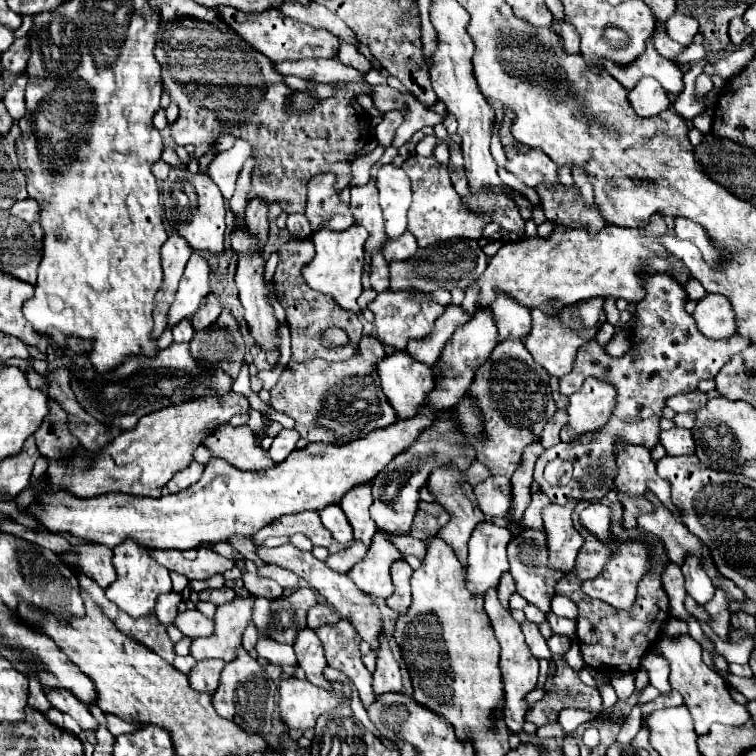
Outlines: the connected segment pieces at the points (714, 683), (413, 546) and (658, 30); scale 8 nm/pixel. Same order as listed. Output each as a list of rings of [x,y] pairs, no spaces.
[[[689,634],[679,636],[679,638],[661,636],[661,640],[657,642],[657,648],[661,650],[661,654],[671,664],[669,682],[671,682],[673,690],[677,690],[683,696],[685,706],[689,708],[689,712],[691,712],[691,716],[695,720],[697,734],[709,734],[709,728],[711,728],[713,722],[721,722],[725,726],[743,726],[743,724],[747,724],[751,720],[747,708],[733,702],[729,692],[727,692],[727,686],[723,688],[723,676],[719,672],[711,670],[703,662],[701,644],[697,640],[693,640]]]
[[[391,536],[395,546],[401,550],[403,556],[417,556],[419,560],[425,558],[427,554],[427,546],[423,540],[417,540],[413,536]]]
[[[659,20],[659,24],[655,26],[655,34],[653,34],[653,46],[657,52],[661,52],[665,58],[673,58],[679,52],[683,52],[683,46],[679,42],[673,42],[667,34],[665,34],[665,24]]]

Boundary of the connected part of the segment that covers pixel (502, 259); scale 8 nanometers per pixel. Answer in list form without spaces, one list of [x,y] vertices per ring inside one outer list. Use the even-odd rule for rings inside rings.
[[[655,214],[651,224],[647,228],[643,228],[643,230],[605,226],[591,242],[589,242],[585,230],[569,230],[569,232],[555,230],[551,234],[551,238],[547,238],[547,240],[529,242],[529,238],[525,238],[521,242],[505,244],[489,260],[489,266],[487,266],[485,274],[481,274],[481,278],[477,278],[477,282],[475,282],[479,286],[475,306],[483,308],[483,310],[491,310],[493,298],[499,292],[509,294],[513,300],[517,300],[521,306],[525,306],[529,310],[541,308],[541,310],[545,310],[547,314],[553,314],[553,316],[557,316],[565,306],[573,306],[573,304],[579,304],[579,302],[595,298],[595,296],[601,296],[601,298],[625,298],[629,302],[639,302],[645,296],[645,292],[641,288],[641,276],[635,272],[635,264],[639,264],[641,260],[647,260],[649,270],[655,270],[655,272],[667,272],[667,270],[671,272],[671,264],[667,260],[655,256],[653,252],[649,252],[645,246],[641,246],[637,242],[637,234],[659,240],[661,234],[665,234],[665,232],[667,232],[667,226],[663,224],[663,218],[659,214]]]

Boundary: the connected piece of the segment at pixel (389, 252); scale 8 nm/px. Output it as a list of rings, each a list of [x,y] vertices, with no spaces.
[[[405,232],[401,238],[387,242],[381,252],[383,252],[383,258],[385,258],[387,264],[403,262],[403,260],[411,258],[417,252],[417,242],[415,242],[411,232]]]

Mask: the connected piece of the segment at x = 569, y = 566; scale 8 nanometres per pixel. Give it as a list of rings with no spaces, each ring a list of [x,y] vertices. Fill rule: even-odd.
[[[567,502],[565,506],[551,504],[543,510],[549,566],[555,566],[555,570],[561,570],[565,574],[575,568],[577,552],[583,546],[581,534],[573,528],[573,518],[571,518],[573,508],[575,502]]]

